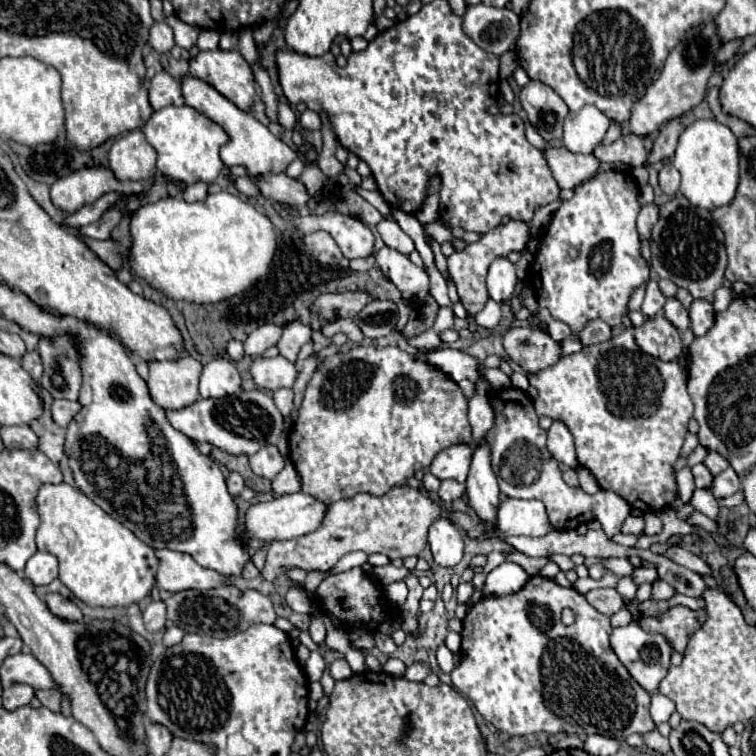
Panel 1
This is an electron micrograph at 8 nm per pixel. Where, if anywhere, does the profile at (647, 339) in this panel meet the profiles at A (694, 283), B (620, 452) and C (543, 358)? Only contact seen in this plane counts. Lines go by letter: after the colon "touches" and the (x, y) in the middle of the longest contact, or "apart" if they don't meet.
A: apart
B: touches (649, 353)
C: apart

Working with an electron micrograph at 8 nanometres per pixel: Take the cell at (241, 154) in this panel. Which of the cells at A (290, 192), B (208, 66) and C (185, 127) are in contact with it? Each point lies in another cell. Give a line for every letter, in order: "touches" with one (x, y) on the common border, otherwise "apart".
A: touches (269, 171)
B: touches (218, 91)
C: touches (216, 123)

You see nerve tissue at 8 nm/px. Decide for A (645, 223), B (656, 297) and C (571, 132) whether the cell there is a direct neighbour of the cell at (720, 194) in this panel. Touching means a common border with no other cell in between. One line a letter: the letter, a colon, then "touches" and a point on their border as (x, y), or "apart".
A: apart
B: apart
C: apart

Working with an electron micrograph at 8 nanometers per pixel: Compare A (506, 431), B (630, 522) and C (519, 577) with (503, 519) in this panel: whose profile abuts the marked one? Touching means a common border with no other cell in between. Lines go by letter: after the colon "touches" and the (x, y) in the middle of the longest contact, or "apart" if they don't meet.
A: touches (541, 502)
B: apart
C: apart

